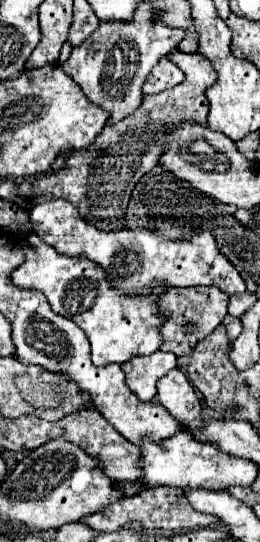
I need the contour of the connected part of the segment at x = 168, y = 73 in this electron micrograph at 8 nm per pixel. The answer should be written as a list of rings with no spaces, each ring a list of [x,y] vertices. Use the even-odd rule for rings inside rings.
[[[165,56],[163,60],[159,60],[157,68],[151,70],[151,74],[145,80],[143,92],[145,94],[157,94],[163,90],[169,90],[177,84],[181,84],[185,80],[185,74],[169,60],[169,56]]]

